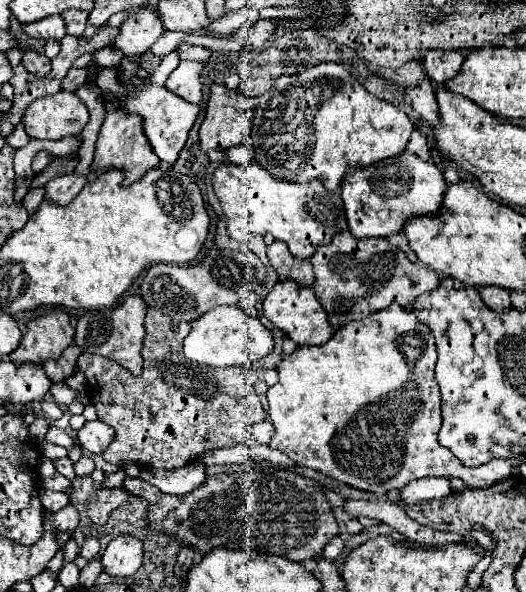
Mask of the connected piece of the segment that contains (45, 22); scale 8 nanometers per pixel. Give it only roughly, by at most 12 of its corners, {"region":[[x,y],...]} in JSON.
{"region":[[47,16],[21,24],[35,40],[61,40],[65,24],[61,16]]}

